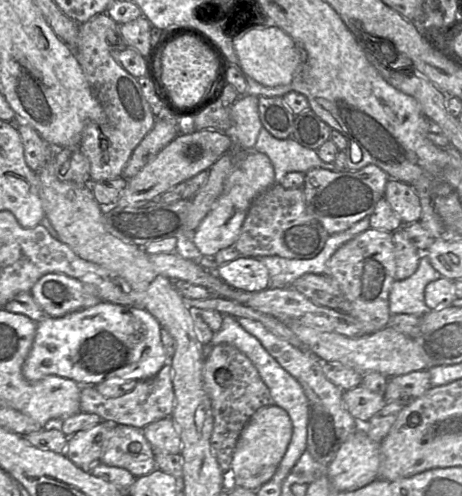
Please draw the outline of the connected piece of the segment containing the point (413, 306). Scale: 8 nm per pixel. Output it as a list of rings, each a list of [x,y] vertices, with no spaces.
[[[422,254],[417,270],[404,280],[395,280],[389,293],[391,315],[414,314],[423,316],[430,309],[425,303],[426,286],[442,275],[434,269],[426,254]]]

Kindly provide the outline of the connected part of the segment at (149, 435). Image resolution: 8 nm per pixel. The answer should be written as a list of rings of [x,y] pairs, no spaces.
[[[171,417],[152,422],[146,425],[142,431],[153,451],[161,450],[171,454],[180,453],[179,430]]]

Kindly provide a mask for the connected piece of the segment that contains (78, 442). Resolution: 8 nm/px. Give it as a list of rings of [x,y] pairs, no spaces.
[[[102,420],[90,428],[74,433],[68,437],[67,446],[62,454],[76,466],[89,471],[92,465],[100,462],[106,433],[116,424]]]

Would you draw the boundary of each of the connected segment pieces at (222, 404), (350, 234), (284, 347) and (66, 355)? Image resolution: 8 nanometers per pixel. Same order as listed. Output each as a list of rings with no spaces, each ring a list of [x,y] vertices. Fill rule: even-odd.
[[[223,343],[212,349],[203,361],[202,376],[214,417],[210,438],[212,452],[221,470],[229,475],[233,453],[245,425],[259,408],[273,405],[275,402],[251,360],[232,345]]]
[[[366,216],[347,230],[329,235],[323,249],[314,258],[290,259],[279,256],[257,258],[268,269],[270,275],[269,287],[289,287],[297,278],[306,273],[324,274],[326,264],[336,250],[359,233],[370,228],[369,218],[369,216]]]
[[[236,318],[238,323],[251,335],[256,337],[262,346],[269,352],[269,354],[276,359],[276,361],[289,372],[302,386],[309,403],[309,423],[308,423],[308,438],[307,449],[312,457],[325,465],[328,465],[336,457],[340,447],[353,435],[362,424],[356,420],[346,408],[342,395],[343,390],[333,384],[323,372],[323,361],[318,358],[310,350],[302,350],[297,348],[287,341],[277,337],[268,331],[263,324],[249,318]]]
[[[106,301],[60,318],[44,316],[37,322],[33,345],[23,363],[22,374],[29,382],[57,375],[81,386],[95,386],[105,380],[148,379],[169,361],[160,331],[159,322],[145,309]]]

